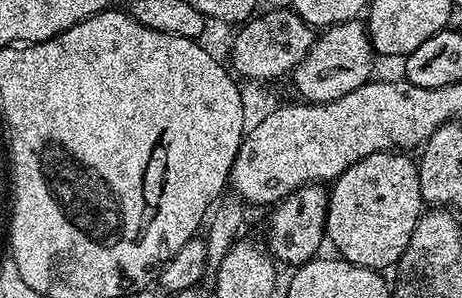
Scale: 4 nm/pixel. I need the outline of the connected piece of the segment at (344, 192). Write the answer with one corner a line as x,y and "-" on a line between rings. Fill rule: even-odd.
386,152
372,154
347,168
339,177
333,179
329,190
329,207
325,221
325,233
328,241
338,255
345,261
362,266
368,270
385,272
385,269
396,267
407,248
407,240
415,228
415,224
423,213
421,189
419,188
419,172
416,161
405,152

